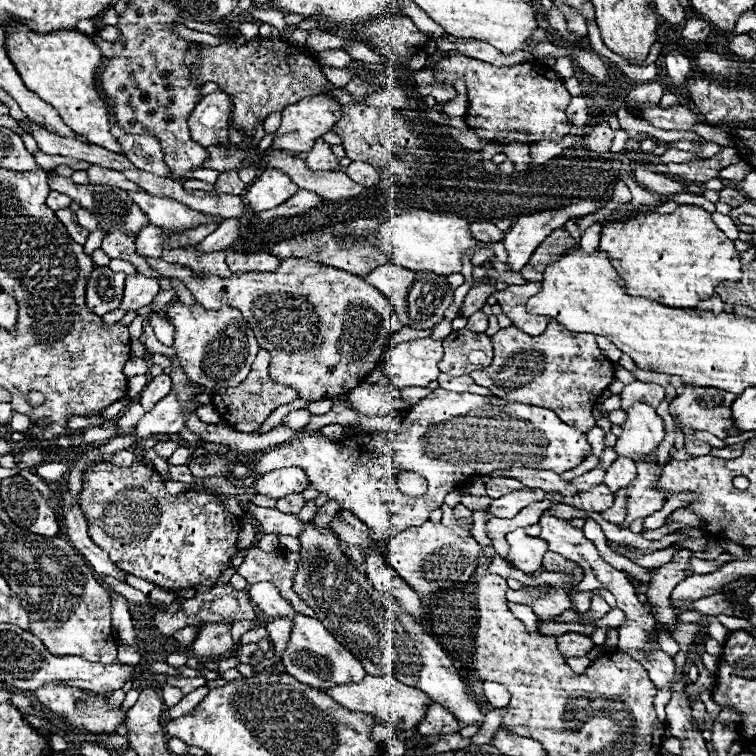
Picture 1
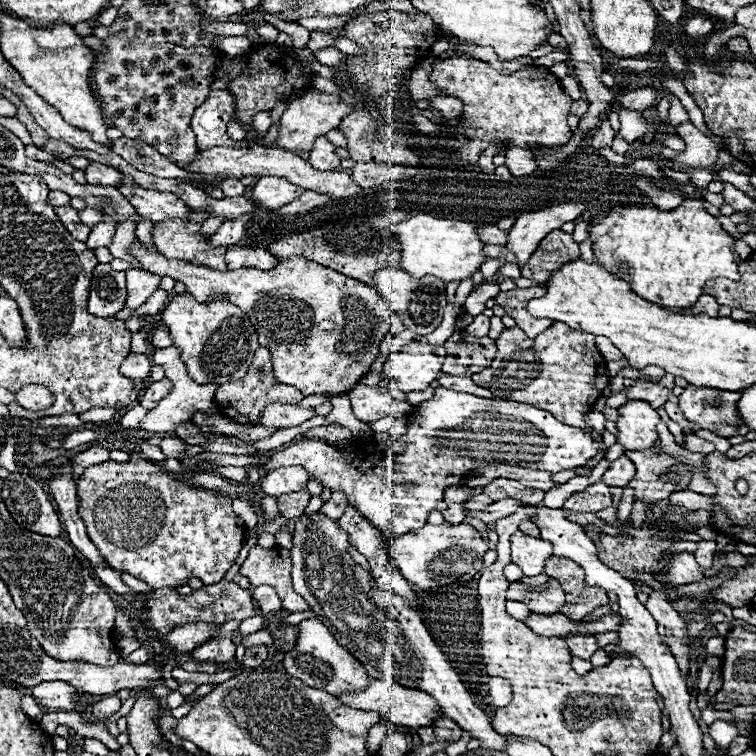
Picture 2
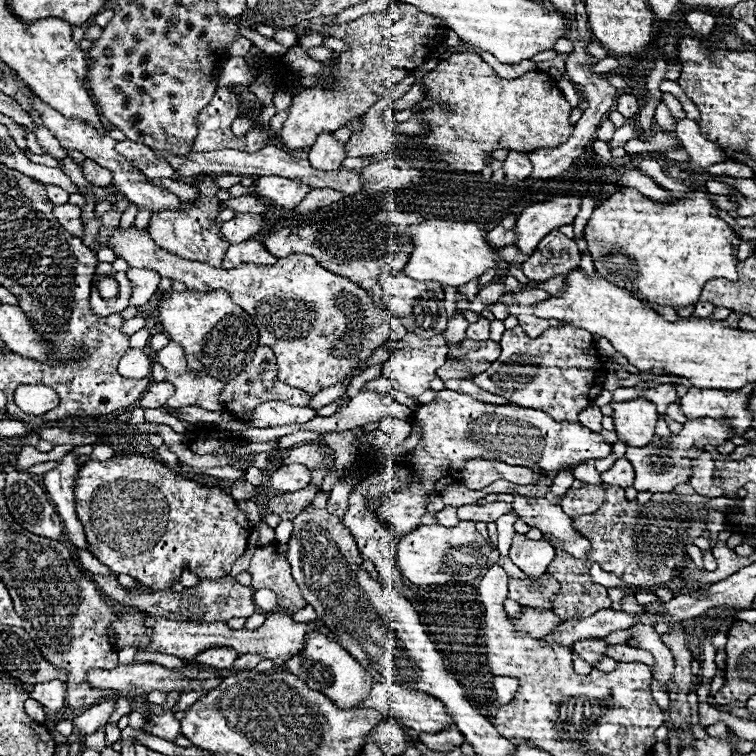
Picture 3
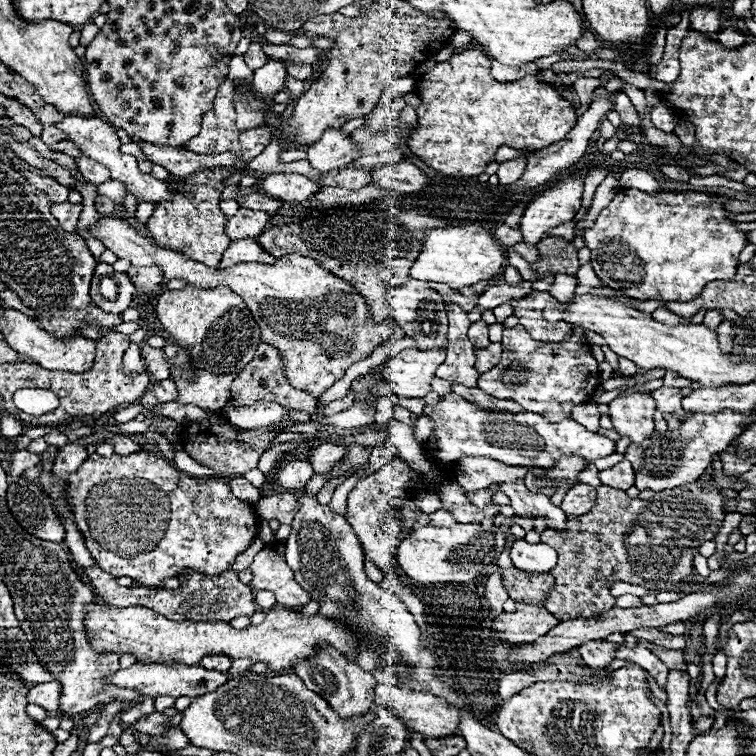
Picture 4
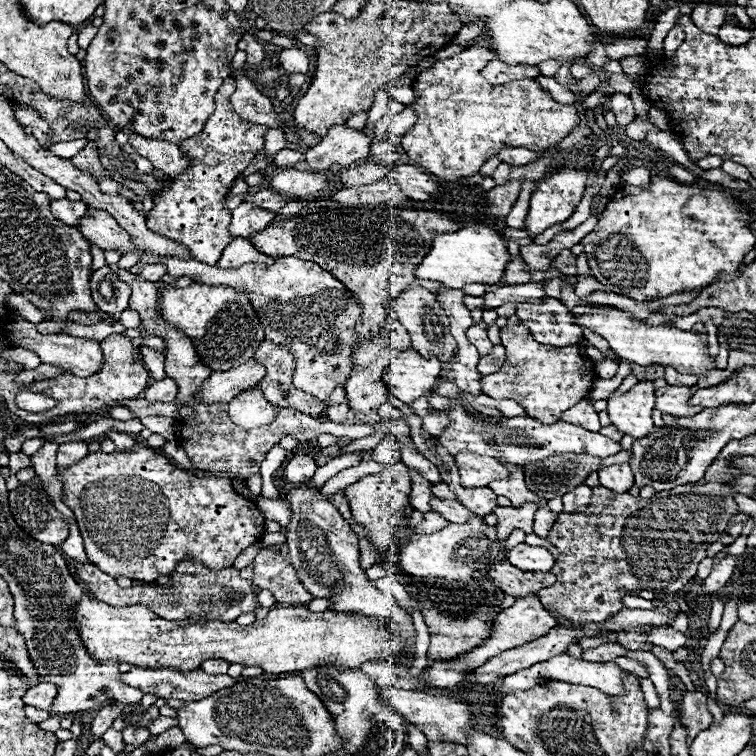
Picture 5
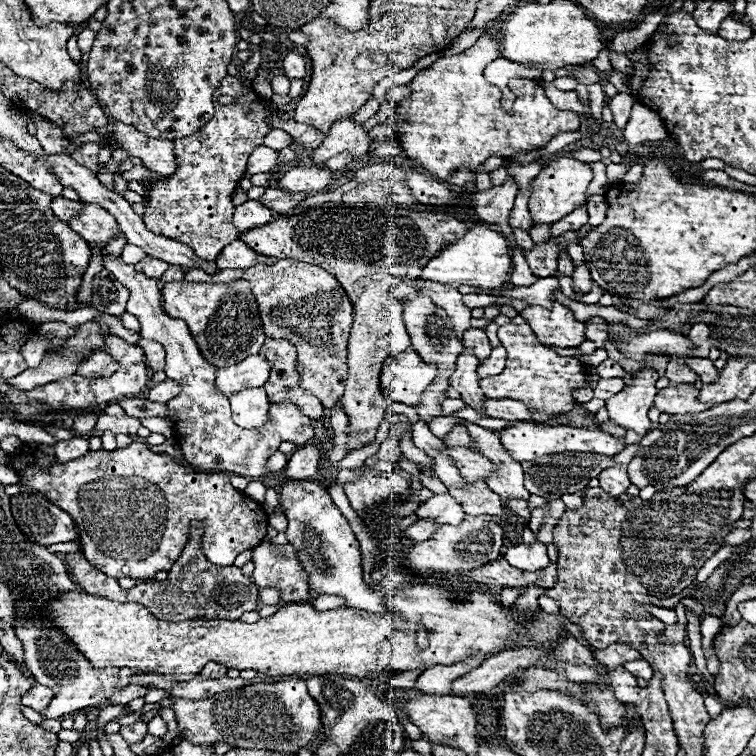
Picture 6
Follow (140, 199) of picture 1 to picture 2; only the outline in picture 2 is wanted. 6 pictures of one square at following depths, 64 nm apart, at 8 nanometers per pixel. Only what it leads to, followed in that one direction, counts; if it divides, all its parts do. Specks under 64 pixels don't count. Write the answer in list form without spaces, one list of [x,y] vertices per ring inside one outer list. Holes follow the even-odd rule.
[[[122,174],[122,182],[118,184],[118,190],[130,200],[130,204],[136,208],[138,214],[148,218],[150,222],[162,222],[162,220],[174,220],[174,218],[186,218],[190,216],[190,208],[182,204],[174,194],[160,192],[160,190],[148,190],[136,184],[130,176]]]

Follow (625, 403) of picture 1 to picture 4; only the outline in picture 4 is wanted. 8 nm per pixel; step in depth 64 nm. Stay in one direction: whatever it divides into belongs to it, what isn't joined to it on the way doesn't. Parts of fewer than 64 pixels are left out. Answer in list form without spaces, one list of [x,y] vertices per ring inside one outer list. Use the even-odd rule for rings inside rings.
[[[662,386],[658,390],[652,392],[652,398],[656,400],[656,408],[664,414],[678,414],[678,416],[686,416],[688,412],[684,412],[682,408],[682,392],[680,388],[668,388]]]

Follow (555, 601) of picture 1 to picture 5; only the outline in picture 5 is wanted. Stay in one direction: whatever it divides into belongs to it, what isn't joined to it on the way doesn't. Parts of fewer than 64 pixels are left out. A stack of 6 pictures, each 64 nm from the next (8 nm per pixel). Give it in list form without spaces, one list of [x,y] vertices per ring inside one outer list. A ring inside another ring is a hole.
[[[496,562],[488,568],[488,578],[494,584],[504,586],[504,592],[516,598],[528,596],[530,592],[540,592],[556,582],[552,572],[522,572],[508,562]]]

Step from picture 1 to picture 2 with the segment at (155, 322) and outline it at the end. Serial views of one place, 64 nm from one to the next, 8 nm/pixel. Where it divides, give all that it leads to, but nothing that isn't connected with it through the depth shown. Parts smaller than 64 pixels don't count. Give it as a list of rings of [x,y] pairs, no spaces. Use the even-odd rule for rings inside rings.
[[[156,328],[154,334],[152,334],[152,346],[158,350],[158,348],[168,348],[170,344],[172,344],[170,334],[166,330],[162,330],[162,328]]]

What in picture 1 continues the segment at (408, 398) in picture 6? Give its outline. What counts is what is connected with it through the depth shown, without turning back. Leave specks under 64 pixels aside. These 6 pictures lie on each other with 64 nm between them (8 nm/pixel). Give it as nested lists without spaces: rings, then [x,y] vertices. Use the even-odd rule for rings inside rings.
[[[418,338],[390,348],[384,358],[384,376],[396,388],[428,386],[438,378],[438,362],[442,360],[442,342],[432,338]]]

